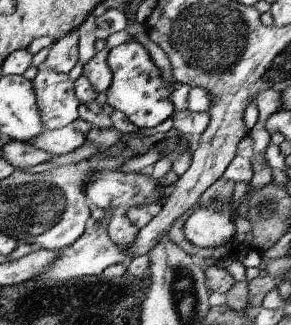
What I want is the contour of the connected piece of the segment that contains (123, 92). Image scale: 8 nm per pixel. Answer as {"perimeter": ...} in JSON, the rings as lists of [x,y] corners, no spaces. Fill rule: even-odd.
{"perimeter":[[[134,40],[126,41],[110,50],[106,62],[112,74],[110,88],[106,92],[109,109],[120,110],[140,130],[154,128],[174,113],[170,96],[179,84],[162,80],[160,70],[142,44]]]}

